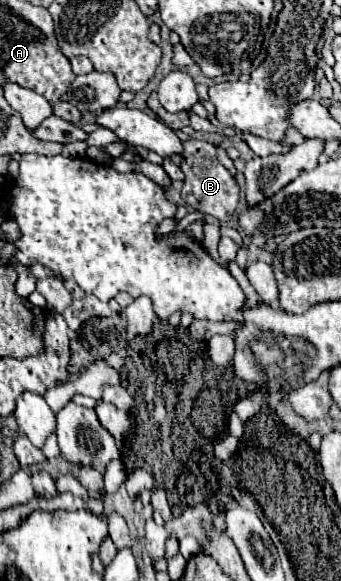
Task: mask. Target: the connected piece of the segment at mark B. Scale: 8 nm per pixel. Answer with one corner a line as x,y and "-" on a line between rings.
188,139
184,141
184,153
182,153
182,173
184,177
184,185
182,185
182,199
194,207
200,213
212,215
220,221
230,221
230,217
234,215
236,207
238,207
238,183
234,179
234,175
216,159
216,147
208,141
198,141
198,139

